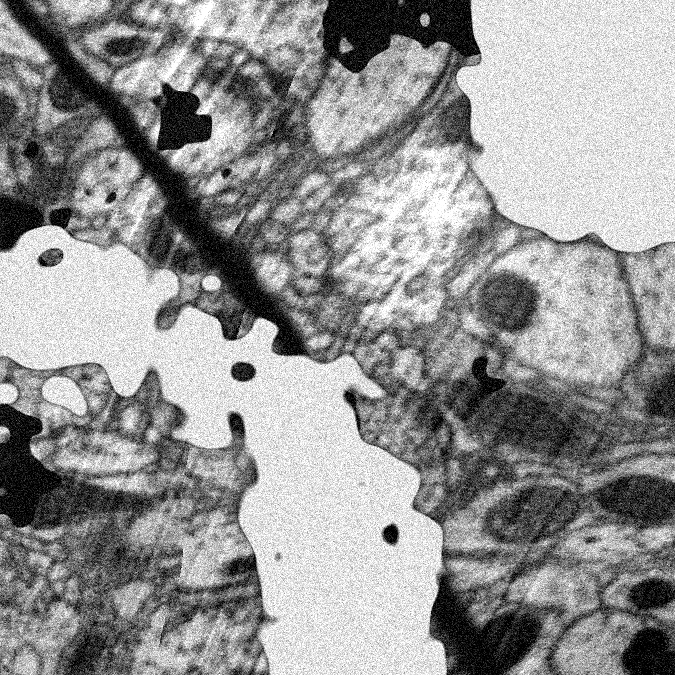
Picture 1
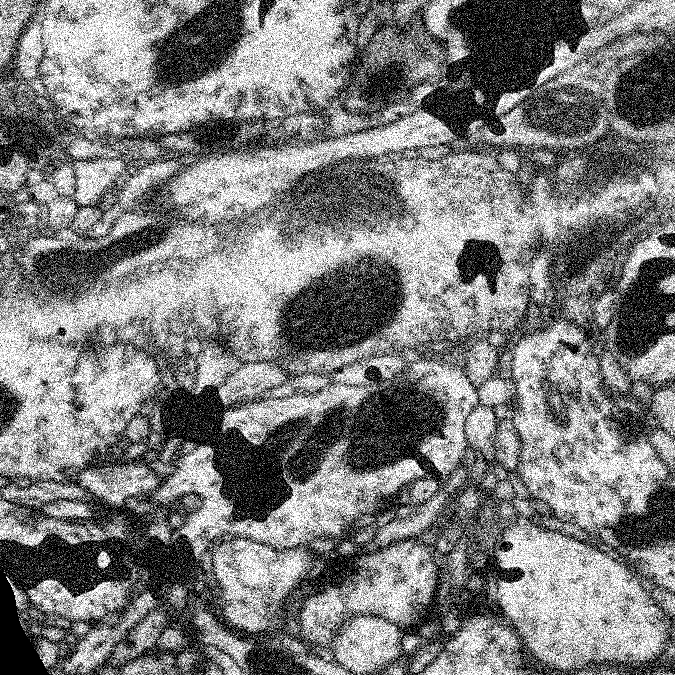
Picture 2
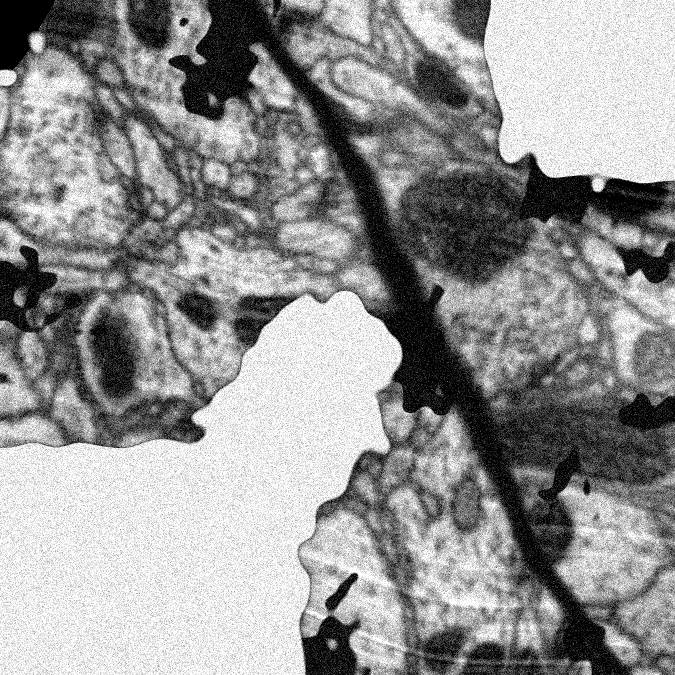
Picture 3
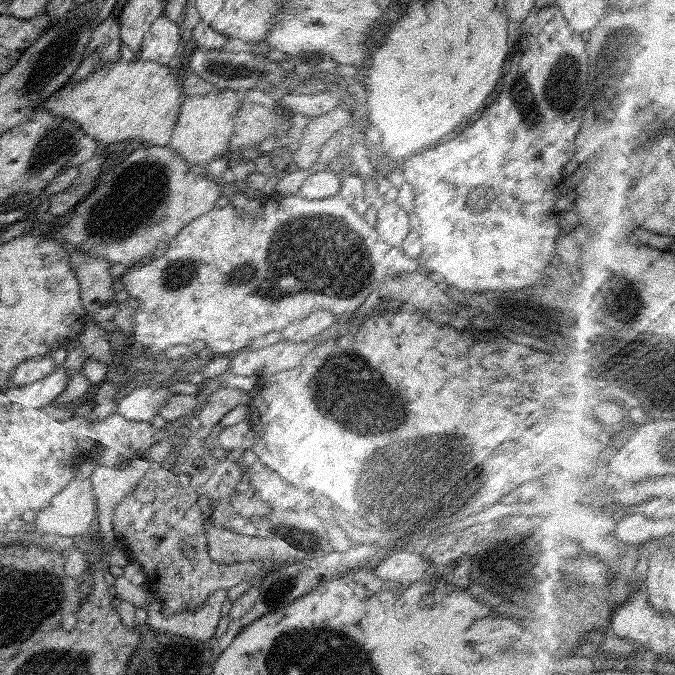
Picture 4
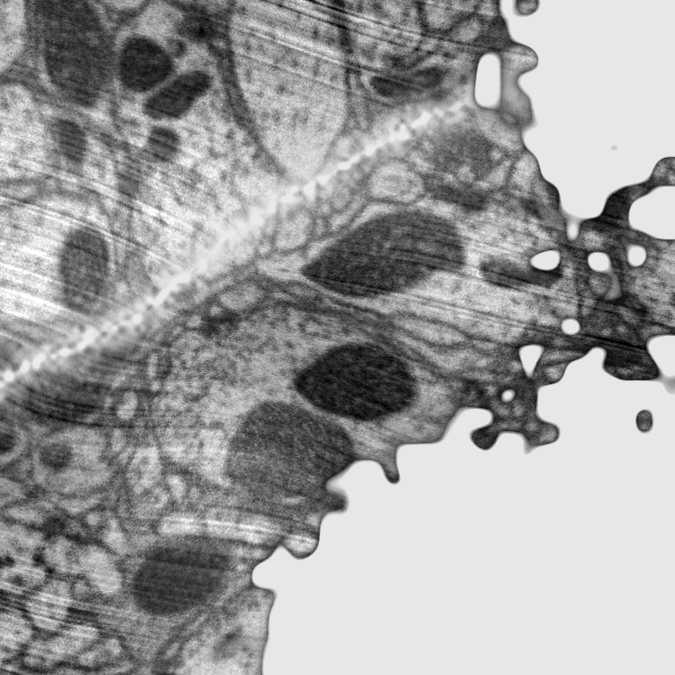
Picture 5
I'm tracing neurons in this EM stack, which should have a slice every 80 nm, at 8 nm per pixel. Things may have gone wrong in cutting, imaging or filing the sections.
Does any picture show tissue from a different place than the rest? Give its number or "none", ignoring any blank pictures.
none

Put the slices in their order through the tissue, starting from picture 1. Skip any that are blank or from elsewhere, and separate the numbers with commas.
1, 2, 3, 4, 5

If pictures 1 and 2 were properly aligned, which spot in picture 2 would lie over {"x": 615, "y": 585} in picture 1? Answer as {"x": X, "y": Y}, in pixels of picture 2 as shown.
{"x": 591, "y": 2}

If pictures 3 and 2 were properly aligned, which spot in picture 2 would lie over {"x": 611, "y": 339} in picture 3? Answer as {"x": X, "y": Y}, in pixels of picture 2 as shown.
{"x": 520, "y": 141}

